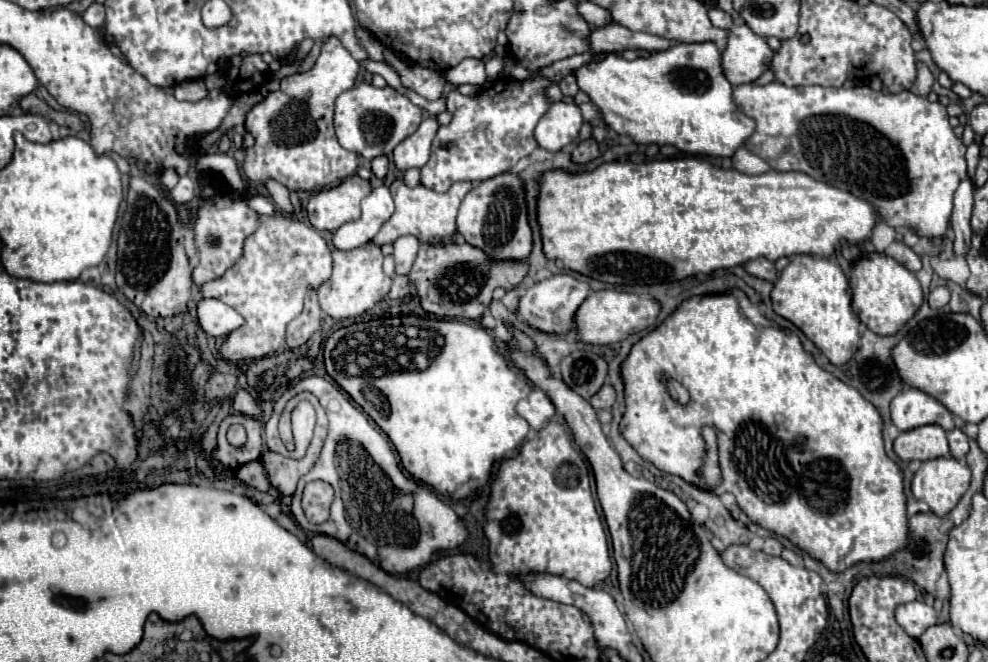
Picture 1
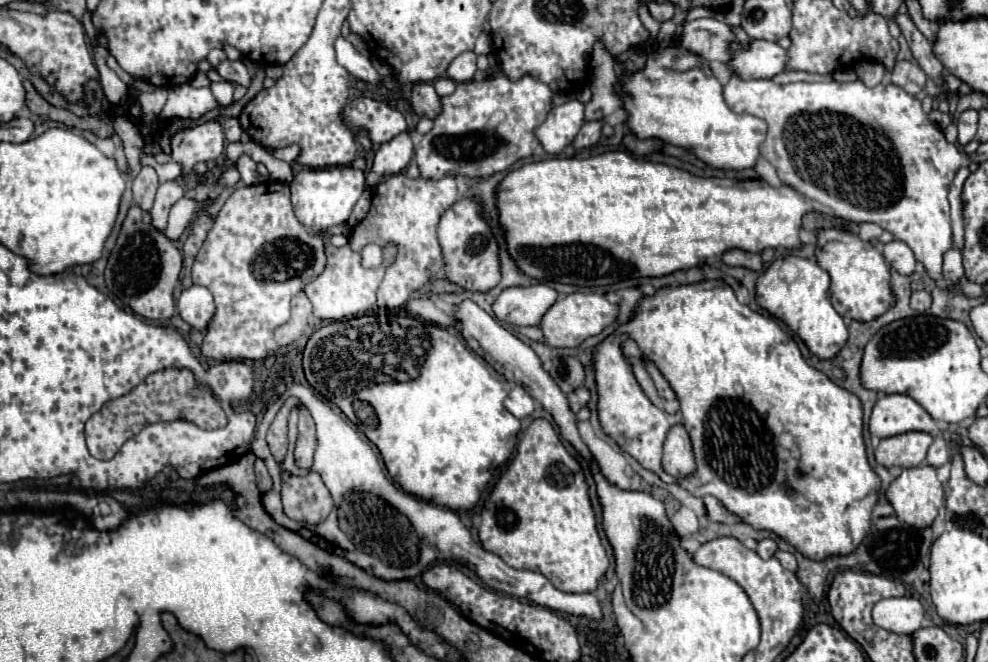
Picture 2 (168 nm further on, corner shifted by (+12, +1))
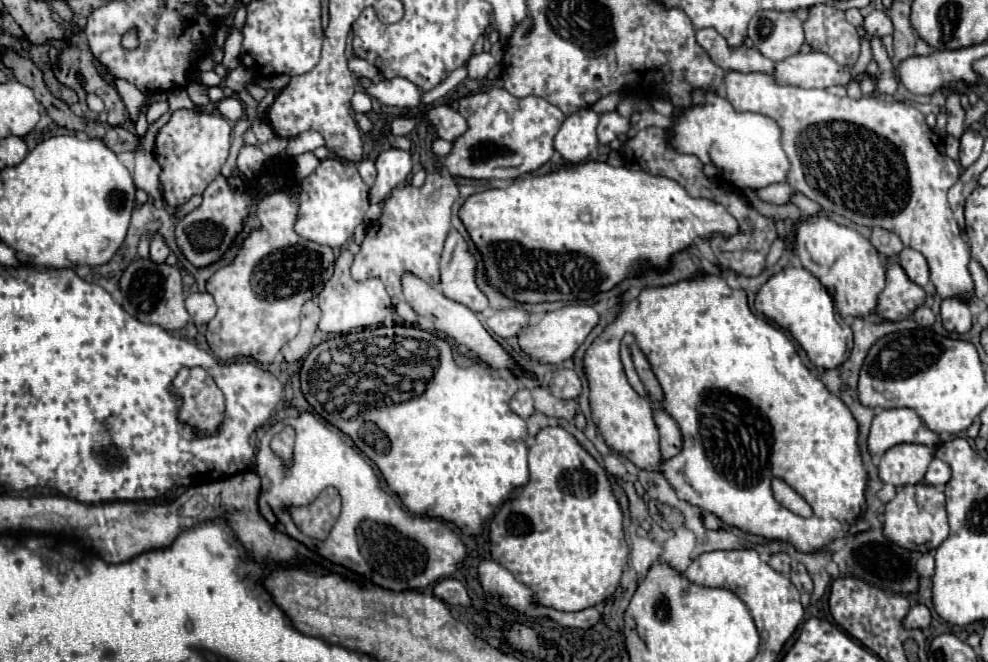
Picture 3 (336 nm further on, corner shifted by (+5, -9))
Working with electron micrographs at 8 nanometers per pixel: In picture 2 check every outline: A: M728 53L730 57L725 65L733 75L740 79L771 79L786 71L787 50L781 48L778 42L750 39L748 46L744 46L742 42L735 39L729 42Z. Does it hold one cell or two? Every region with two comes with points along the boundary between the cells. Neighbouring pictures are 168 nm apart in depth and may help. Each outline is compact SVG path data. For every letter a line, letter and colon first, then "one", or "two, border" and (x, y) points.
A: one

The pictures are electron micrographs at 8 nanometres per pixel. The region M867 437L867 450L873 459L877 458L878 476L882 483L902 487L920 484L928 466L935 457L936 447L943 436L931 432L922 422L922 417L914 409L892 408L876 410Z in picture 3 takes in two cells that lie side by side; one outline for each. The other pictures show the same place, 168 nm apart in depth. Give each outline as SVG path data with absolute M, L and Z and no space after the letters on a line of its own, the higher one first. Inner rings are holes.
M892 408L876 410L867 437L867 450L873 459L883 456L889 448L902 443L937 447L943 436L931 432L914 409Z
M902 443L889 448L877 460L878 476L882 483L902 487L920 484L935 457L936 447Z

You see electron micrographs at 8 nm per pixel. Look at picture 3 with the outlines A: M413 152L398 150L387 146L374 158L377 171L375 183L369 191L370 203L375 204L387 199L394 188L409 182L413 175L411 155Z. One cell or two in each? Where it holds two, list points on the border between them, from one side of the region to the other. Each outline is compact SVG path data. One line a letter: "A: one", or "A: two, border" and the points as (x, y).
A: one

